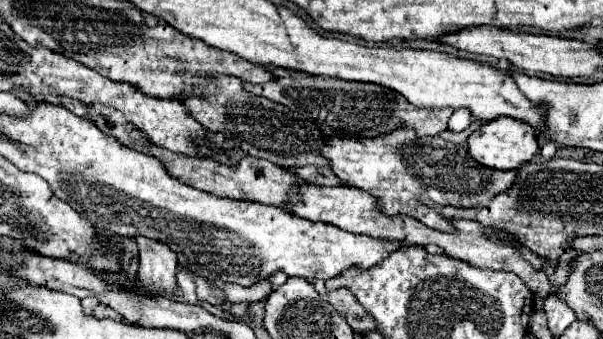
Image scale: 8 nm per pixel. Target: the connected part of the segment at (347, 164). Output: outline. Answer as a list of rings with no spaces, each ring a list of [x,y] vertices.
[[[395,129],[385,135],[377,135],[371,139],[355,139],[355,137],[327,137],[321,155],[329,161],[329,169],[335,177],[341,179],[345,187],[357,187],[367,191],[377,199],[377,209],[385,215],[409,215],[419,219],[427,227],[435,227],[447,231],[447,221],[431,211],[425,201],[433,201],[437,205],[453,205],[453,207],[475,207],[477,203],[489,203],[489,197],[495,197],[501,191],[507,191],[515,181],[515,171],[491,171],[487,167],[479,167],[465,149],[441,139],[441,137],[419,137],[411,129]]]

